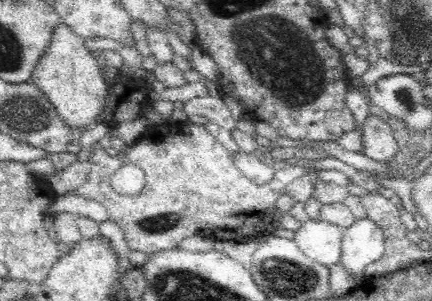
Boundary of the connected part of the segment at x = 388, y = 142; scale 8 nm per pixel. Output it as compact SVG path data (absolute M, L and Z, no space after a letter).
M368 114L361 131L362 153L372 160L386 162L399 151L392 127L382 118Z

